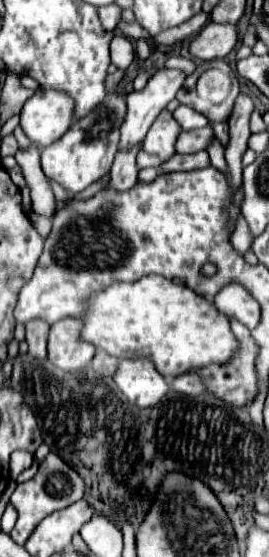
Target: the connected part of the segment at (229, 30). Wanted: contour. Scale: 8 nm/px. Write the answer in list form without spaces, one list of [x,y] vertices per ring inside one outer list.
[[[209,22],[193,40],[191,54],[199,60],[225,58],[237,44],[237,24]]]

